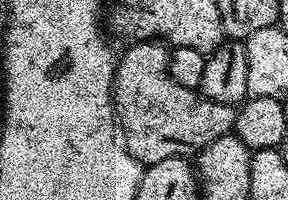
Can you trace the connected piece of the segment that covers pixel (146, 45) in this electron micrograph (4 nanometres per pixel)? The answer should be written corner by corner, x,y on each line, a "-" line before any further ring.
136,40
125,54
119,55
116,75
112,81
112,105
116,108
118,129
124,140
124,147
144,166
152,166
158,160
182,158
195,155
206,149
218,136
233,133
236,125
237,107
218,104
201,94
199,90
184,88
168,73
170,50
160,40

